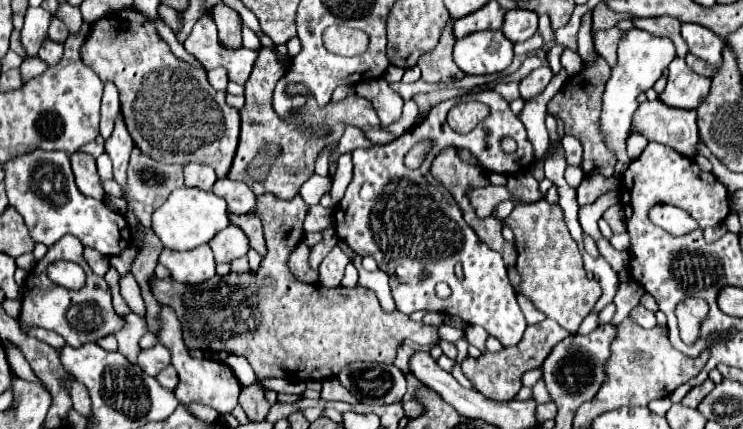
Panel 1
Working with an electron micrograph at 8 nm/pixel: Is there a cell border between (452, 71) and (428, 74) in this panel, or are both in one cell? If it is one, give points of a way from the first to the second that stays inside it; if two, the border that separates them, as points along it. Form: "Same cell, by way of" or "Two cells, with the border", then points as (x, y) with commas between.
Same cell, by way of (441, 65)

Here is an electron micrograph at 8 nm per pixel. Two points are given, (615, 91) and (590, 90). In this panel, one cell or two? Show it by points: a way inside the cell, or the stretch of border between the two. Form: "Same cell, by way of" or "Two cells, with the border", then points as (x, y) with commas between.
Two cells, with the border (611, 67), (611, 74), (606, 82), (603, 93), (599, 129), (605, 145), (609, 148), (609, 151), (615, 154), (615, 171)

